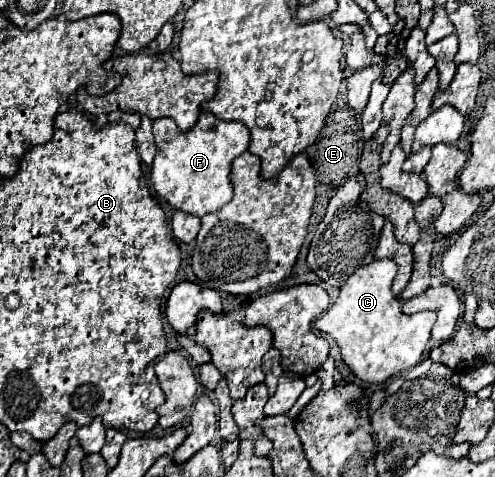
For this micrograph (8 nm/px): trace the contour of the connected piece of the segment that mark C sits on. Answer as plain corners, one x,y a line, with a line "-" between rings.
390,258
360,266
340,288
338,298
330,300
328,310
314,322
314,328
320,330
328,342
330,337
336,340
342,360
350,370
370,384
386,382
388,378
414,368
422,358
430,330
436,322
436,314
428,310
418,314
402,312
402,304
390,290
396,272
398,264

